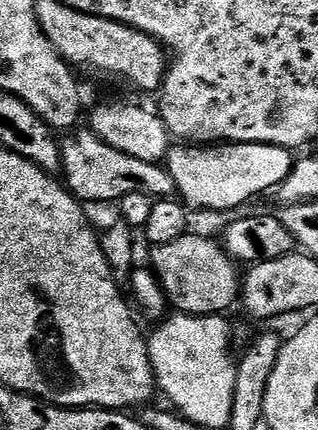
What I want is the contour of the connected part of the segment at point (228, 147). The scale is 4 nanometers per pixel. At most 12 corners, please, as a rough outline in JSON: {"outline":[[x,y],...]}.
{"outline":[[187,144],[181,198],[235,210],[291,175],[292,151]]}

